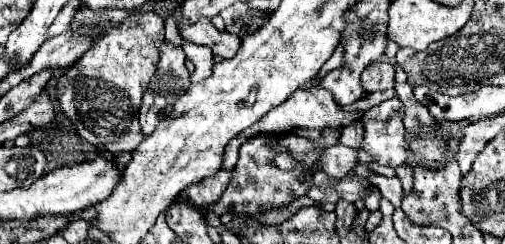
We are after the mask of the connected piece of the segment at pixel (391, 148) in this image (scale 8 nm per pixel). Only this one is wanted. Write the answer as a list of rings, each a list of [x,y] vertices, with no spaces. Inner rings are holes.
[[[393,97],[365,111],[361,117],[365,135],[363,135],[363,151],[373,155],[379,165],[399,167],[405,165],[409,157],[407,147],[407,131],[403,127],[403,103]]]

